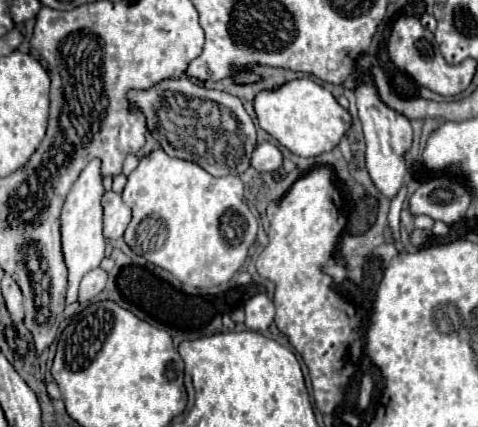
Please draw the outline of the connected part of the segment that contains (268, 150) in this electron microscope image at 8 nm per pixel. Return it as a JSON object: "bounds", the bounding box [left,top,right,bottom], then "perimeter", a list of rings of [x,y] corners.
{"bounds":[250,143,282,173],"perimeter":[[[260,143],[254,149],[254,155],[250,157],[250,165],[256,171],[274,173],[274,171],[278,171],[282,167],[282,151],[272,143]]]}

